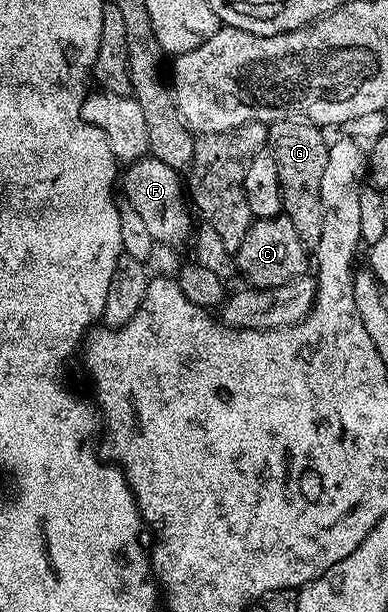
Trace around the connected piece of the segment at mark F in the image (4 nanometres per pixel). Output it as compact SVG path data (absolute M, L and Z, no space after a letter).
M147 154L145 159L138 159L136 162L129 164L120 175L121 194L136 209L136 213L140 213L140 218L148 228L148 233L152 233L154 242L158 245L162 245L162 243L182 243L186 238L187 242L192 235L192 227L190 231L190 211L192 215L192 207L188 202L187 192L186 195L182 192L182 179L178 175L181 175L179 168L160 161L152 154Z

